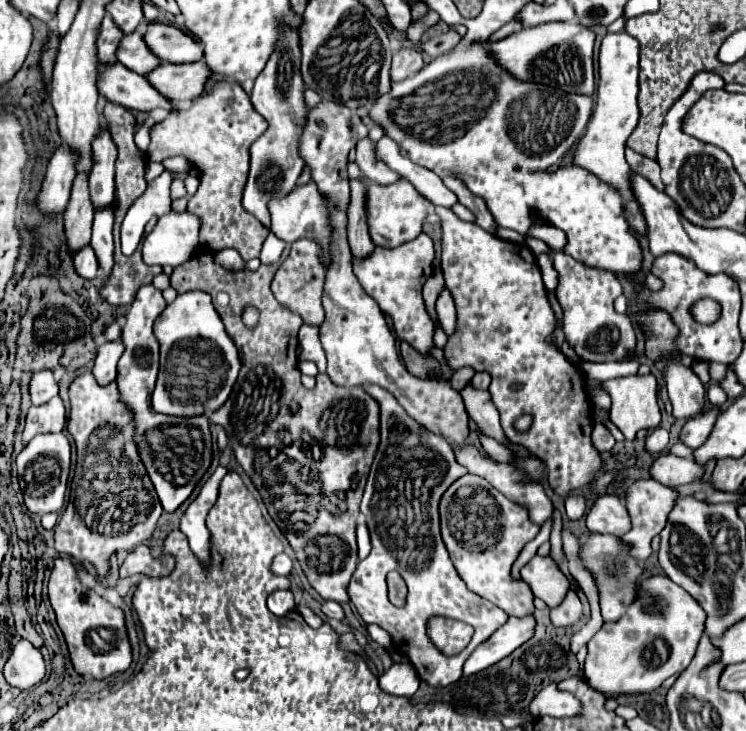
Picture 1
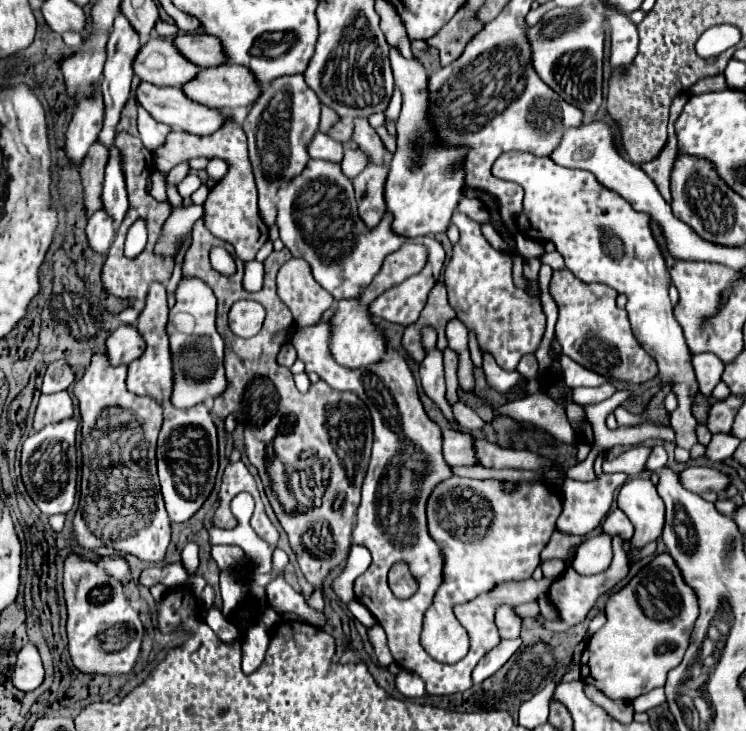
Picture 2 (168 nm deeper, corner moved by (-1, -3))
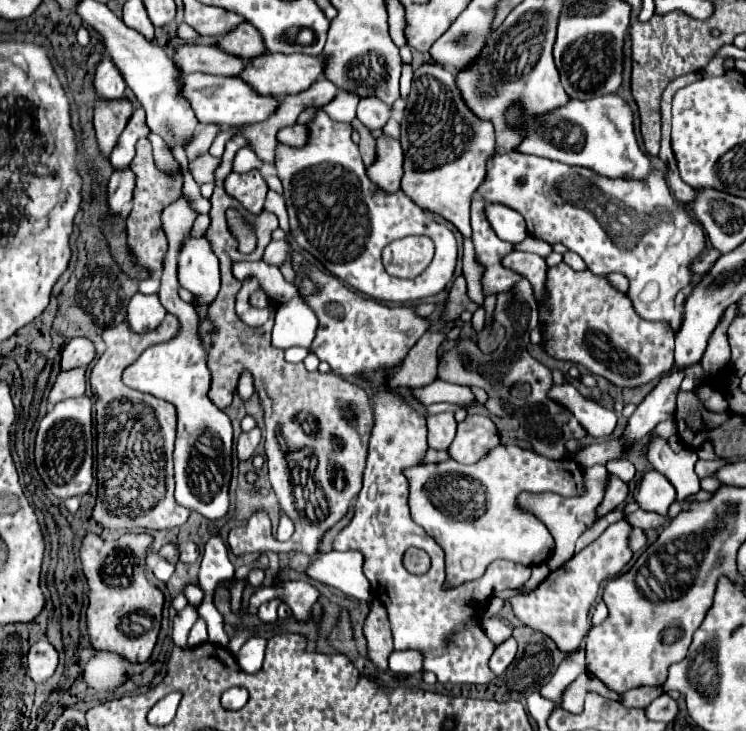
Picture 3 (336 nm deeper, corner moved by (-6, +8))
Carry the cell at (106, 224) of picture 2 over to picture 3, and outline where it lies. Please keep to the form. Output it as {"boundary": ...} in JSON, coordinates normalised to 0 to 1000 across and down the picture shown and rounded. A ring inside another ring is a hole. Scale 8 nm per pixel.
{"boundary":[[[176,231],[149,239],[149,245],[143,250],[143,286],[146,286],[146,294],[165,294],[165,286],[176,278],[178,256],[181,256],[181,242],[178,242]]]}

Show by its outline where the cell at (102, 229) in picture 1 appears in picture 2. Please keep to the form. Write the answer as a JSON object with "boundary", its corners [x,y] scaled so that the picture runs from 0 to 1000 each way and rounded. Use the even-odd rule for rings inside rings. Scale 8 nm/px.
{"boundary":[[[155,200],[147,205],[147,219],[142,227],[142,246],[139,246],[139,282],[145,290],[150,290],[155,306],[166,298],[166,290],[172,287],[172,265],[166,254],[166,233],[164,233],[164,211]]]}

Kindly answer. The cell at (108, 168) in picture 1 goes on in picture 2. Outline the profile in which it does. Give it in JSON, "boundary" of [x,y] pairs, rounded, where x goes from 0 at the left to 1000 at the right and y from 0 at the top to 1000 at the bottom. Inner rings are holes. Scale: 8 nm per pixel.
{"boundary":[[[158,19],[155,27],[153,27],[153,44],[145,52],[145,79],[142,79],[142,88],[139,88],[139,107],[134,112],[139,142],[142,142],[142,156],[139,156],[139,175],[131,186],[131,192],[137,197],[142,197],[145,202],[150,200],[153,186],[155,186],[153,178],[155,178],[155,170],[161,164],[161,153],[164,153],[169,137],[174,134],[174,112],[177,112],[177,104],[180,104],[177,90],[180,90],[180,82],[182,82],[188,66],[190,66],[190,52],[177,38],[177,33],[164,19]]]}

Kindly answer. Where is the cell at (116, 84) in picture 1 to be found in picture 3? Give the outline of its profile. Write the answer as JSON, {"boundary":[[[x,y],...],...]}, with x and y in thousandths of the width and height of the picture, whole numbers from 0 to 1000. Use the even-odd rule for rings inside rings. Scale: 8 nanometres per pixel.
{"boundary":[[[256,100],[243,103],[243,111],[248,111],[248,135],[253,138],[253,144],[259,144],[259,155],[264,155],[267,168],[286,168],[296,174],[347,168],[355,166],[374,144],[369,133],[353,133],[342,127],[320,105],[288,105],[275,100]]]}

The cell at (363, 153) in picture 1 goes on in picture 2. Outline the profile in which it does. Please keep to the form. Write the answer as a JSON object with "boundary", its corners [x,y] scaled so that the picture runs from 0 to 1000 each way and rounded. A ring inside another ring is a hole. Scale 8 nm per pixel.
{"boundary":[[[477,161],[475,164],[475,181],[472,181],[472,192],[480,197],[480,202],[491,211],[496,211],[496,219],[504,224],[515,224],[515,200],[509,194],[509,186],[504,183],[504,178],[493,170],[491,161]]]}

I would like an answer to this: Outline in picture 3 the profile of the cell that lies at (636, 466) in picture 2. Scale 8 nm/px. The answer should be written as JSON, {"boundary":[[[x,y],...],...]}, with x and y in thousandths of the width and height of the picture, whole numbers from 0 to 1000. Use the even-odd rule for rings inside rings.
{"boundary":[[[894,573],[894,576],[886,576],[878,587],[875,587],[875,592],[873,595],[878,595],[878,598],[899,598],[899,595],[905,595],[905,576],[902,573]]]}

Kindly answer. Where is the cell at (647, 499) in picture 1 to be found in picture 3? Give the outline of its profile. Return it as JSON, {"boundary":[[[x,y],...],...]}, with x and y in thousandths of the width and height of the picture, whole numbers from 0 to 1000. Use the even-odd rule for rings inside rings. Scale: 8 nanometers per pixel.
{"boundary":[[[878,642],[862,647],[859,655],[851,658],[849,677],[862,699],[875,699],[883,705],[894,705],[897,691],[905,685],[902,663]]]}

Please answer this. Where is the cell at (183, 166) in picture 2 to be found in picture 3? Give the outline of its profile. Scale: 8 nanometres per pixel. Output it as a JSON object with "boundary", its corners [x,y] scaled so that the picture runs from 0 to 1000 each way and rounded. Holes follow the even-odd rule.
{"boundary":[[[269,171],[267,174],[264,185],[259,187],[259,193],[248,204],[253,223],[261,220],[267,212],[275,212],[280,207],[280,201],[283,201],[283,196],[286,196],[286,190],[288,190],[291,182],[294,182],[291,171]]]}

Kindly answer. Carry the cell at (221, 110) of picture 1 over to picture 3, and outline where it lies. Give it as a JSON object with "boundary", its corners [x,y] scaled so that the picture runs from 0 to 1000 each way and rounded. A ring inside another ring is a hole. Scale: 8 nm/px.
{"boundary":[[[339,231],[339,237],[312,237],[310,234],[302,245],[302,261],[339,294],[353,289],[358,259],[361,256],[355,245],[350,242],[347,231]]]}

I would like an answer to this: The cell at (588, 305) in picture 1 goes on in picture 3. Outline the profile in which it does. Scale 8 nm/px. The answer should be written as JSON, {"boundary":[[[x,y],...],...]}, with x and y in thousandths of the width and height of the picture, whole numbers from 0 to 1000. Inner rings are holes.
{"boundary":[[[749,360],[733,371],[733,398],[736,398],[736,420],[728,428],[731,434],[725,434],[725,445],[728,445],[728,469],[739,488],[776,497],[787,502],[792,510],[806,513],[830,529],[865,527],[878,516],[886,516],[894,505],[899,505],[905,458],[899,458],[891,442],[859,436],[851,428],[846,409],[822,395],[814,379],[795,376],[790,368],[768,371],[760,360]]]}

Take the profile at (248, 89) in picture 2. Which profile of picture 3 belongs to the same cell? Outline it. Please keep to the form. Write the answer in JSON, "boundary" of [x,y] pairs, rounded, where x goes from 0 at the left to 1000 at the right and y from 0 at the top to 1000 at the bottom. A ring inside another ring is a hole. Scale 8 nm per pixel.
{"boundary":[[[355,73],[350,78],[331,81],[328,94],[323,100],[323,108],[334,111],[334,116],[339,116],[339,122],[345,122],[345,127],[363,130],[363,133],[401,127],[403,122],[412,122],[420,111],[425,111],[430,105],[433,105],[433,78],[414,78],[414,75],[401,75],[401,73],[393,73],[393,75]]]}

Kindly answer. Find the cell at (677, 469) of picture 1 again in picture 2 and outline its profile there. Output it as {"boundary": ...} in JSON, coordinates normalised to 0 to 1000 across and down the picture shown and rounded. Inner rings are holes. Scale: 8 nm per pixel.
{"boundary":[[[922,637],[914,648],[914,662],[925,673],[944,676],[944,673],[960,673],[968,676],[979,665],[979,651],[960,643],[960,640],[946,640],[946,637]]]}

